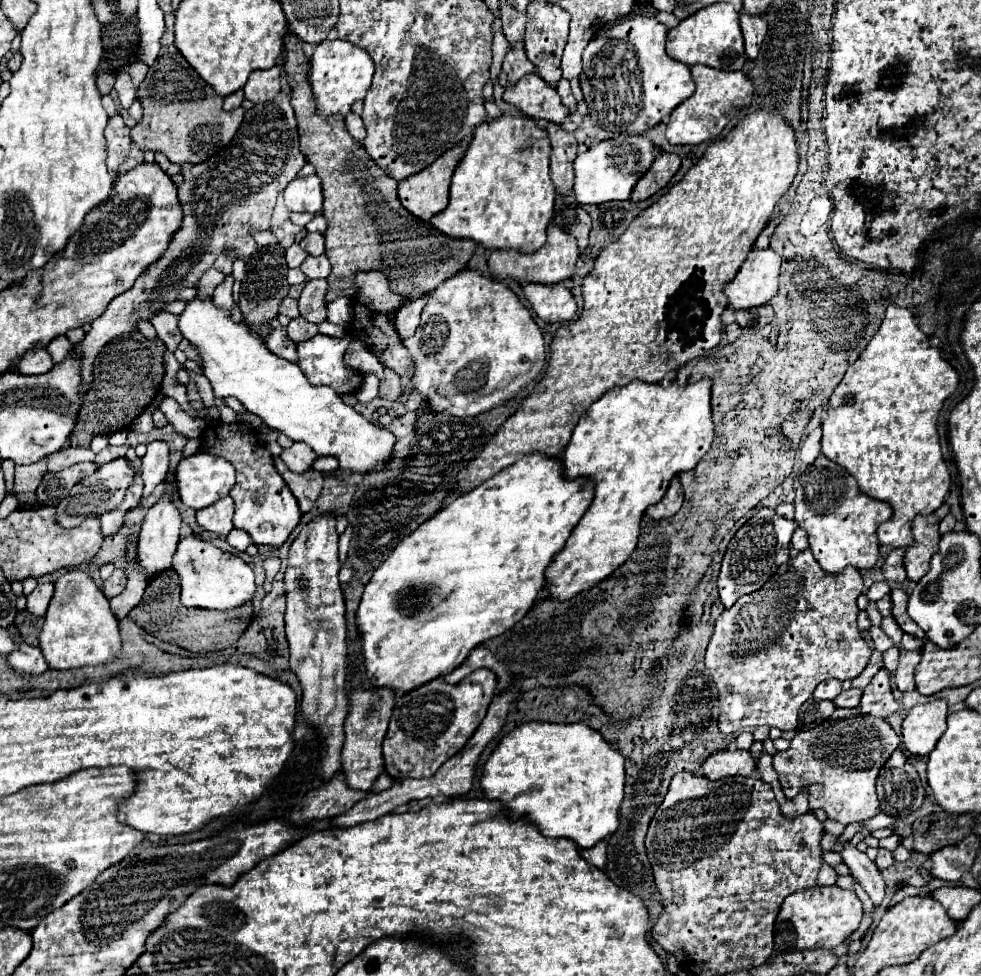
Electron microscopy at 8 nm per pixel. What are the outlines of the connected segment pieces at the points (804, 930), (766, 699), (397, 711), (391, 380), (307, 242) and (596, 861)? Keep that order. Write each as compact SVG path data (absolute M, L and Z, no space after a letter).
M836 884L798 890L784 900L778 912L774 930L776 952L786 954L802 950L832 950L858 928L862 916L862 902L852 890L842 890Z
M804 550L796 558L790 558L788 564L780 566L772 580L768 580L760 590L742 596L732 608L724 610L716 620L704 658L718 690L720 732L740 734L756 726L796 730L798 710L820 682L828 678L856 678L872 654L856 626L856 598L860 594L862 576L856 568L844 568L838 574L828 574L814 560L812 552Z
M480 668L468 674L458 684L448 684L440 678L434 678L396 698L390 726L384 738L386 772L394 780L432 776L470 740L470 736L486 716L488 704L496 694L496 686L496 674L488 668Z
M386 366L384 368L384 378L380 380L380 398L398 400L400 392L402 392L402 378Z
M306 234L300 240L300 246L312 256L320 256L320 254L324 254L324 236L322 234Z
M602 840L592 848L580 850L580 854L584 856L584 860L588 860L588 864L592 864L596 868L604 868L606 866L606 848L608 848L608 844Z

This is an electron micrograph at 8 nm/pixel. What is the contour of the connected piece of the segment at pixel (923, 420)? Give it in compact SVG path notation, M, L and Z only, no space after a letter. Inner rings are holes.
M890 304L882 326L862 350L858 360L846 370L842 382L830 396L830 408L822 422L822 454L846 468L858 482L858 488L876 500L892 506L892 518L880 524L878 540L882 548L908 548L912 544L912 520L916 514L932 514L942 506L950 490L950 474L942 460L936 420L942 402L956 390L958 374L928 344L928 336L914 324L912 312Z

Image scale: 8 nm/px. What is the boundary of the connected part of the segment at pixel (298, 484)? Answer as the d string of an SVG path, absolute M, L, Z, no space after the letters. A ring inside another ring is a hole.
M280 456L274 458L274 466L276 466L278 474L286 480L288 488L292 490L292 494L296 496L296 500L300 504L300 510L308 512L314 506L314 502L320 496L320 492L322 492L324 476L320 472L316 472L316 470L308 470L308 472L296 474L296 472L292 472L292 470L288 470L284 466Z

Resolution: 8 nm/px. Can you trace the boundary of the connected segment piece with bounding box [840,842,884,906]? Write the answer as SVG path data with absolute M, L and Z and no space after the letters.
M852 842L842 844L840 856L842 856L844 864L850 868L850 874L866 890L866 894L870 896L874 906L882 904L882 900L884 900L884 880L880 876L880 870L876 868L876 864L864 852L860 852L856 846L852 846Z

